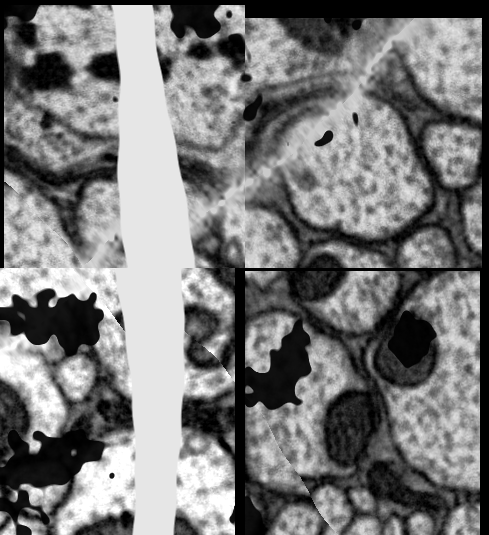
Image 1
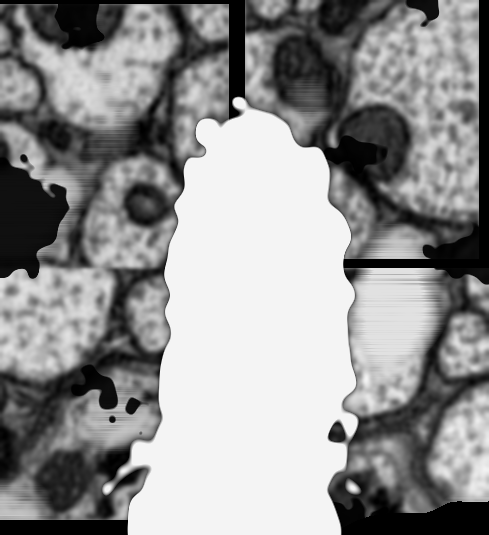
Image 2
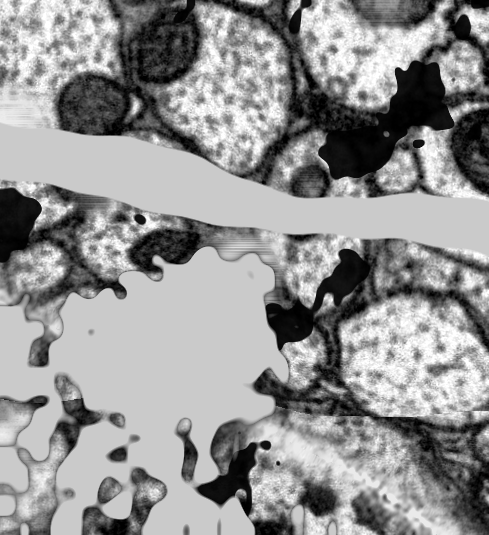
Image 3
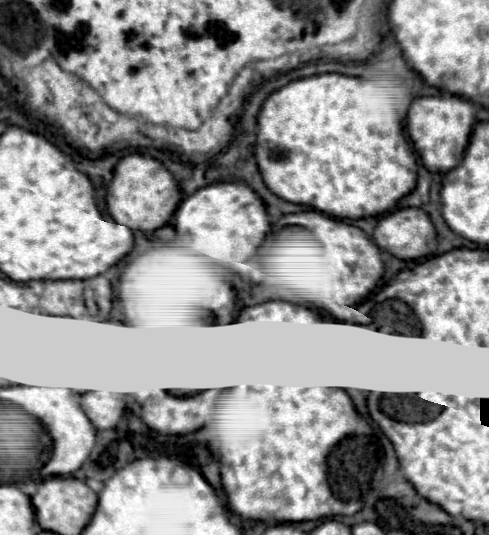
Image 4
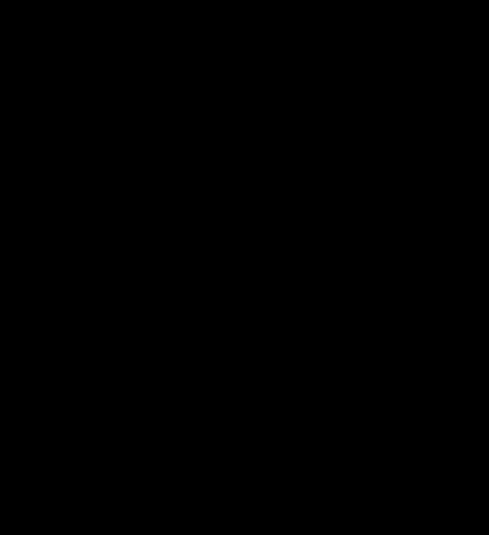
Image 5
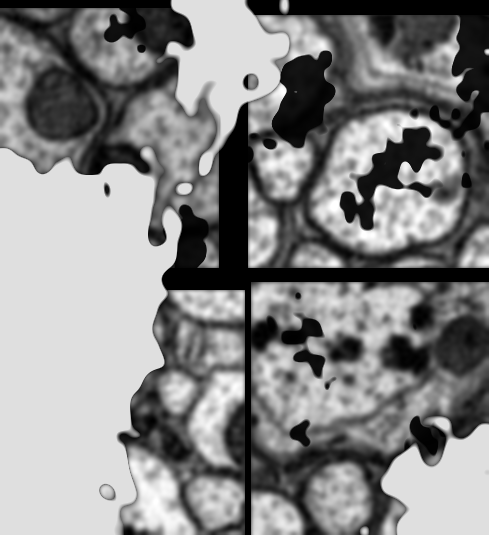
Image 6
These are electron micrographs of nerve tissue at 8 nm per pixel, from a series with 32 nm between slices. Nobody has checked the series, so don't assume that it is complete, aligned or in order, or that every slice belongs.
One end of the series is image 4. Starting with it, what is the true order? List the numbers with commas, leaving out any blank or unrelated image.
4, 6, 1, 2, 3

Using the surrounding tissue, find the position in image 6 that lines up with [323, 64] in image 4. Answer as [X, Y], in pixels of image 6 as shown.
[400, 97]

